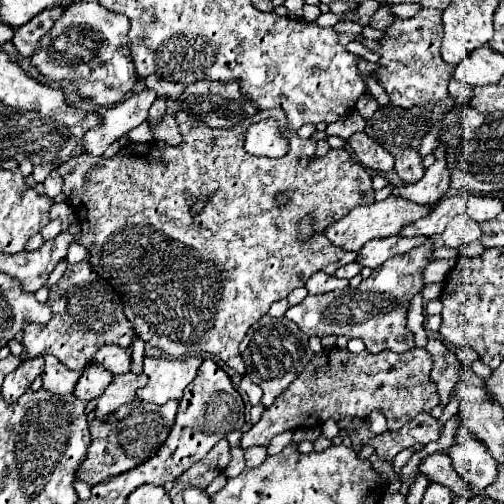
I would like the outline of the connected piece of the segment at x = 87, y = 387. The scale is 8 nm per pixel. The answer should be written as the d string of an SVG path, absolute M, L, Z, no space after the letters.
M86 368L76 384L74 396L78 396L78 400L90 402L94 398L100 398L106 390L106 386L112 382L110 372L106 372L106 368Z

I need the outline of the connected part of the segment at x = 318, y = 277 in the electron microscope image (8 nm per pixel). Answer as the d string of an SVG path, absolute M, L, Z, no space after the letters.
M316 272L306 282L306 288L308 288L310 294L326 294L326 292L332 292L332 290L338 290L338 288L346 288L346 286L348 286L346 280L340 280L336 276L326 274L326 272Z

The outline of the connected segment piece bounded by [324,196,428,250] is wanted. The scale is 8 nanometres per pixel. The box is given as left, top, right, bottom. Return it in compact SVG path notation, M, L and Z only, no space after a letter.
M388 196L384 202L374 202L374 204L368 204L368 206L356 206L354 210L350 210L348 216L344 216L342 220L330 224L324 230L324 234L338 248L358 250L358 248L362 248L366 242L370 242L374 238L396 236L402 226L412 224L412 222L424 218L426 214L428 214L426 208L422 208L420 204L414 204L414 202L410 202L406 198L400 198L400 196Z

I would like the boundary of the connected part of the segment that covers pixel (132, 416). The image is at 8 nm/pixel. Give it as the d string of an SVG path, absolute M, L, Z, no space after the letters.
M134 400L134 404L126 404L126 408L120 408L118 412L114 412L114 416L110 416L110 420L106 422L92 420L90 422L92 444L88 448L88 456L80 470L80 478L94 486L104 482L106 478L128 472L138 464L146 462L148 458L152 458L158 452L158 448L164 444L174 424L176 412L178 412L176 400L170 400L168 404L162 404L162 406Z

